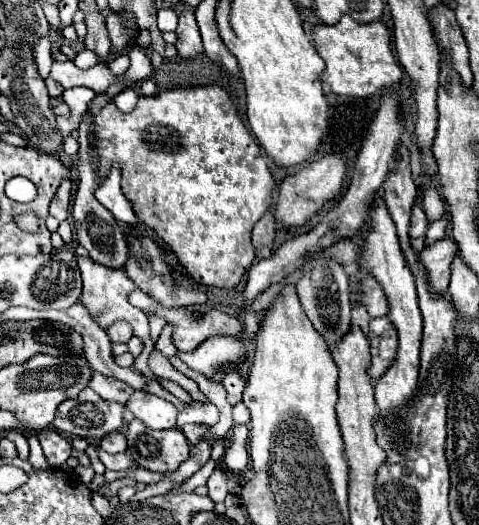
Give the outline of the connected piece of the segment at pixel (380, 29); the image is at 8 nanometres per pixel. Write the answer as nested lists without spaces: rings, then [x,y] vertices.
[[[344,16],[338,24],[326,26],[318,24],[312,30],[312,40],[318,54],[326,62],[326,70],[322,72],[320,80],[330,84],[334,94],[368,98],[382,88],[400,82],[402,70],[392,56],[390,50],[390,36],[382,20],[370,24],[358,24],[350,16]]]

